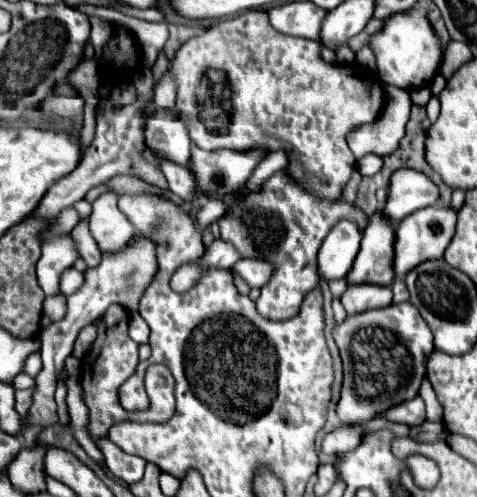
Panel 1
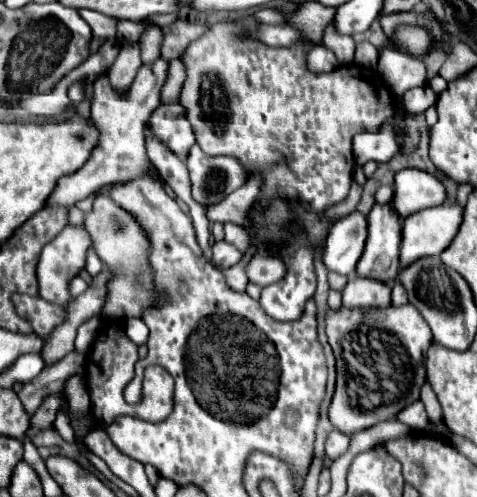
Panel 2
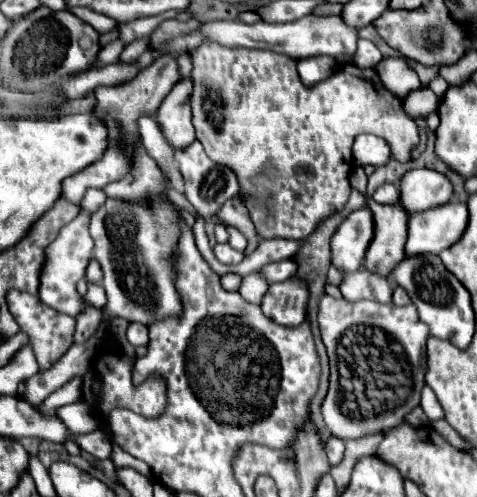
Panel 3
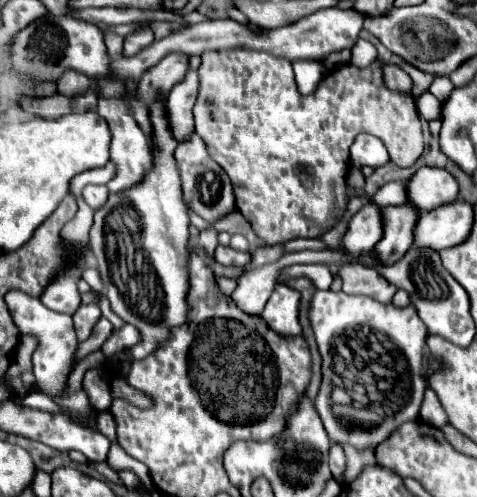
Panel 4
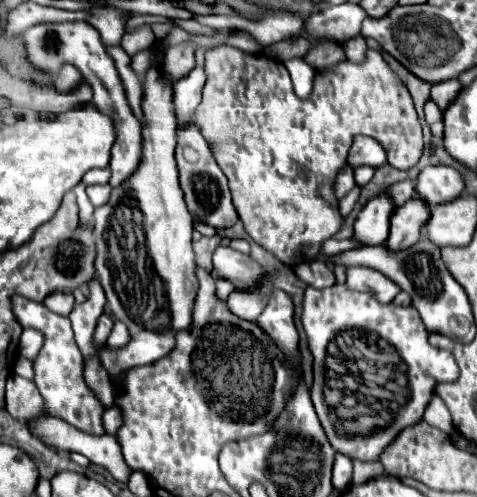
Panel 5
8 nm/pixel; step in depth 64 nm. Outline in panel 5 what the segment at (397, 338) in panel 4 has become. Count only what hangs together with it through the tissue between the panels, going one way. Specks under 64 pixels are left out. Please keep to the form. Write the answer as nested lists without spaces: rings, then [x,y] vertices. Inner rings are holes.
[[[330,286],[316,290],[306,288],[302,324],[314,354],[314,386],[312,402],[320,424],[336,452],[358,460],[378,460],[380,452],[396,438],[396,434],[422,420],[424,408],[434,394],[438,382],[450,382],[458,376],[458,366],[450,352],[428,344],[428,330],[414,306],[380,304],[364,292],[352,292],[346,286]]]

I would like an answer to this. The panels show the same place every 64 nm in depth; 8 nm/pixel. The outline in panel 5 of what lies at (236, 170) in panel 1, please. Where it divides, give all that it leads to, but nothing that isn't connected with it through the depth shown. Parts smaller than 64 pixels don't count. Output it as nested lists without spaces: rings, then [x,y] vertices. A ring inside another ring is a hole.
[[[192,122],[178,130],[178,146],[176,146],[176,162],[180,170],[180,186],[184,190],[184,198],[188,202],[190,214],[194,214],[200,222],[206,222],[214,228],[228,228],[238,220],[236,208],[232,204],[228,180],[224,172],[218,168],[200,128]]]

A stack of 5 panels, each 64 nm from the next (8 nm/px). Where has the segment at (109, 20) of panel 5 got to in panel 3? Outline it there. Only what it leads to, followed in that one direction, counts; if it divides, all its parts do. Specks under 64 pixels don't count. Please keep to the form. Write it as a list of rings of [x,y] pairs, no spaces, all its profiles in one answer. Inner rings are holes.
[[[114,40],[114,42],[106,44],[106,46],[98,52],[98,60],[96,60],[94,68],[98,68],[98,66],[102,68],[102,66],[106,66],[106,64],[114,64],[114,62],[118,60],[122,48],[124,48],[124,44],[122,44],[120,40]]]

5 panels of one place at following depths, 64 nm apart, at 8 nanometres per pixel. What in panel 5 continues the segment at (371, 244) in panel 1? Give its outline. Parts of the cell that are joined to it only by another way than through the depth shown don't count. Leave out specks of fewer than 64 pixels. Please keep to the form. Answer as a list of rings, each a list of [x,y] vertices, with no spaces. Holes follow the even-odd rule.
[[[410,198],[404,206],[396,208],[390,220],[390,234],[384,246],[390,252],[400,252],[400,248],[410,248],[420,240],[420,230],[428,220],[428,206],[420,198]]]

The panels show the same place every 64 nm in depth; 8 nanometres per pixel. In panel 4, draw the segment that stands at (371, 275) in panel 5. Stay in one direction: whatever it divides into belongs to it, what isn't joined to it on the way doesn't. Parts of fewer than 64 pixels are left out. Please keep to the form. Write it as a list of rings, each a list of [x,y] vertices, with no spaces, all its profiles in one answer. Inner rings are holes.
[[[344,264],[340,266],[340,278],[342,278],[342,292],[348,292],[352,296],[372,296],[378,302],[392,302],[394,292],[398,290],[394,284],[384,280],[374,268],[360,266],[360,264]]]

